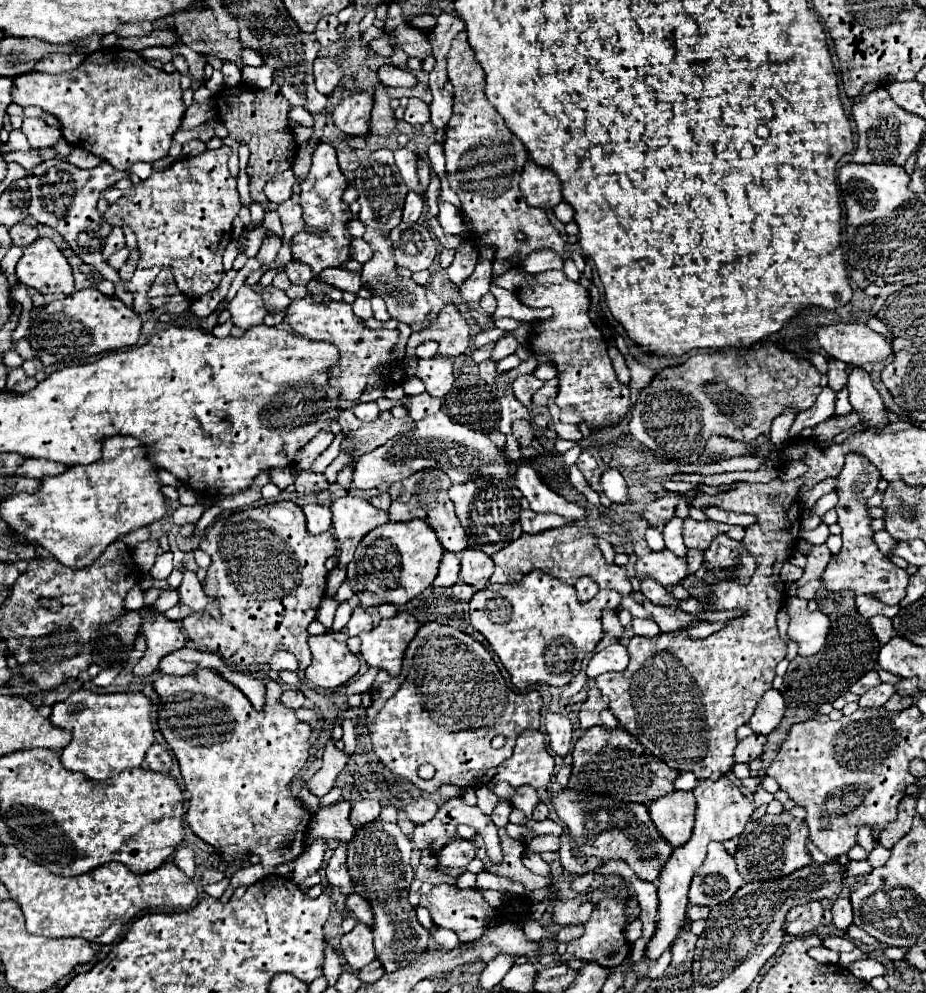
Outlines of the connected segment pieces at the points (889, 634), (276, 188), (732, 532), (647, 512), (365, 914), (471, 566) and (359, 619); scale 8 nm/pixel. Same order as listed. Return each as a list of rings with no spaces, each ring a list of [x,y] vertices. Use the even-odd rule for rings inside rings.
[[[873,616],[873,618],[869,620],[869,624],[871,624],[871,628],[873,628],[873,632],[877,634],[877,638],[879,638],[881,644],[885,644],[885,642],[889,642],[889,640],[893,638],[893,624],[891,624],[891,618]]]
[[[283,170],[273,174],[273,178],[265,184],[265,196],[273,202],[273,204],[281,204],[285,200],[291,198],[293,194],[293,184],[295,184],[295,174],[293,170]]]
[[[685,518],[683,540],[685,540],[687,548],[707,550],[711,540],[717,534],[727,534],[733,540],[741,540],[745,536],[745,528],[743,526],[729,526],[729,524],[721,524],[721,522],[713,522],[713,520],[697,522],[693,518]]]
[[[674,495],[657,498],[657,500],[647,504],[647,508],[643,510],[643,516],[647,518],[649,524],[667,522],[667,520],[671,520],[675,516],[675,509],[679,499]]]
[[[349,894],[347,900],[345,900],[345,906],[349,908],[349,914],[355,916],[359,922],[363,924],[373,924],[373,912],[371,912],[371,906],[365,898],[361,898],[359,894]]]
[[[467,548],[461,558],[461,580],[477,590],[487,586],[487,578],[493,574],[493,560],[475,548]]]
[[[357,606],[357,608],[353,610],[351,620],[349,620],[347,626],[343,628],[343,632],[345,632],[347,636],[357,636],[357,634],[361,634],[361,632],[365,632],[365,630],[371,630],[371,628],[373,628],[371,616],[365,612],[363,606]]]

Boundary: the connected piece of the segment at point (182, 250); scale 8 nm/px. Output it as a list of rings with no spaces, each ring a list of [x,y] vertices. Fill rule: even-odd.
[[[223,144],[217,150],[205,150],[197,156],[187,156],[173,162],[161,172],[153,172],[149,178],[131,186],[115,204],[103,214],[111,226],[127,226],[137,236],[137,250],[141,258],[131,280],[121,284],[133,296],[145,296],[157,278],[159,270],[169,266],[173,270],[179,290],[197,300],[205,292],[213,290],[223,278],[223,252],[233,238],[233,218],[237,216],[241,202],[237,182],[231,178],[227,160],[231,148]]]

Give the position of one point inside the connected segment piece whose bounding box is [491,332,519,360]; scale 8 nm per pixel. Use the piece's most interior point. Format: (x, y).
(508, 345)

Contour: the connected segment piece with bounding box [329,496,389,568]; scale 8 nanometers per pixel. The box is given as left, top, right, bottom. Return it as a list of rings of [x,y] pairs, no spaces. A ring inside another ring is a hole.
[[[337,498],[331,502],[331,512],[333,512],[333,536],[339,544],[339,568],[347,568],[347,564],[353,558],[353,552],[357,548],[357,544],[361,542],[361,538],[373,530],[375,526],[381,526],[385,522],[389,522],[389,514],[371,506],[367,500],[363,498]]]

